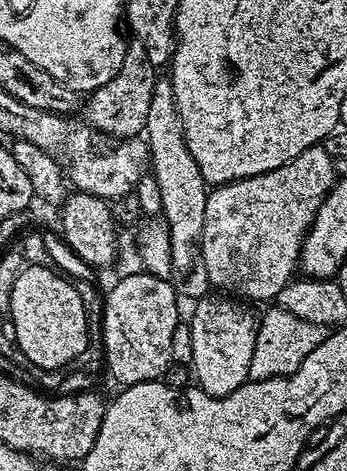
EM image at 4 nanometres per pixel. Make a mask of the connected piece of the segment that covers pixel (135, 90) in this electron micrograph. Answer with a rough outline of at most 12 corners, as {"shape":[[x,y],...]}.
{"shape":[[131,36],[117,77],[91,90],[87,124],[140,137],[158,66]]}

